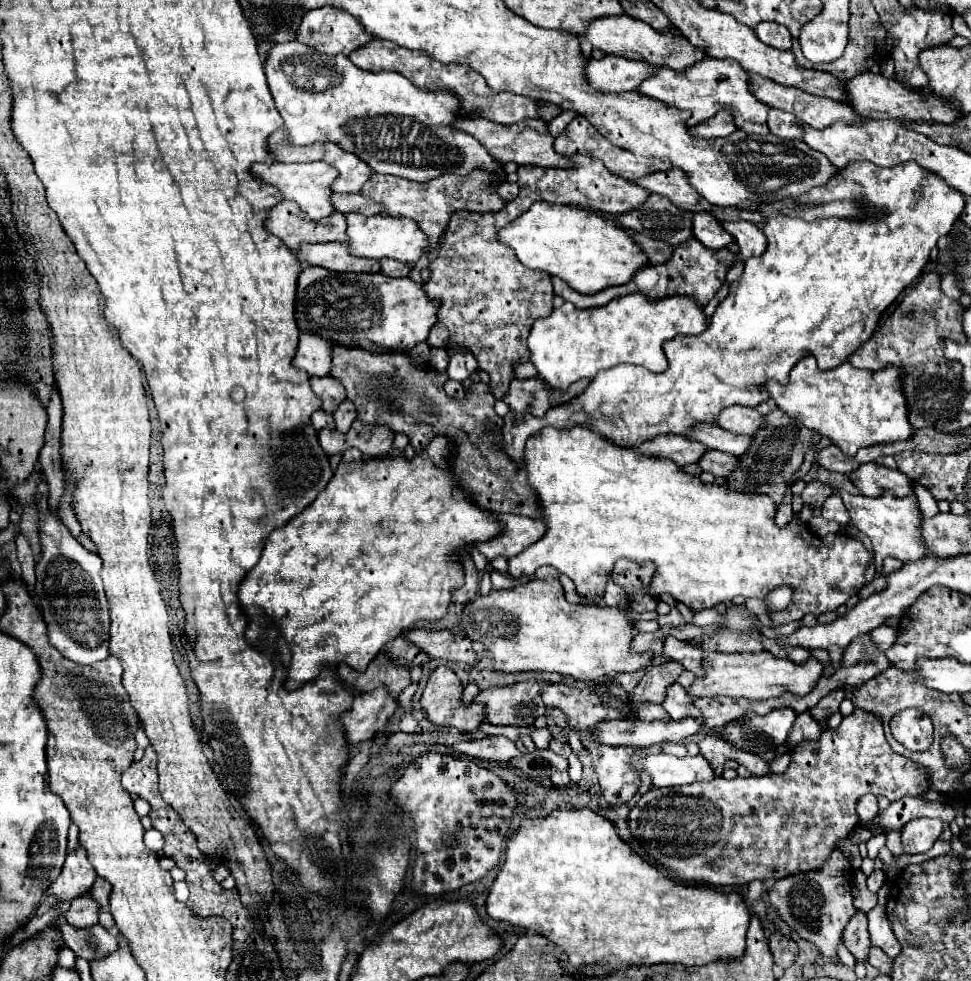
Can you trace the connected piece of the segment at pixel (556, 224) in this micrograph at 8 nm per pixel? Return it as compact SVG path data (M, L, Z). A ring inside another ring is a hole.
M537 201L529 211L499 229L497 241L511 247L527 269L541 269L549 275L559 275L575 291L585 295L599 293L605 287L623 285L643 265L647 265L645 253L629 241L627 231L597 213L569 205Z

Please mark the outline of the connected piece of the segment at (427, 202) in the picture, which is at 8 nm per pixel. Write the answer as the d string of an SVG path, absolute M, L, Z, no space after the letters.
M473 169L465 177L455 175L455 173L445 173L445 175L439 175L437 179L427 181L427 183L415 183L415 181L393 177L393 175L373 173L369 177L369 181L363 185L361 195L383 205L385 215L411 217L419 225L419 229L427 235L429 245L427 245L425 253L431 253L437 247L441 233L447 227L447 219L453 211L459 211L459 209L475 211L475 213L497 213L497 211L501 211L505 207L505 201L497 195L499 185L501 185L501 181L495 173L481 171L481 169Z

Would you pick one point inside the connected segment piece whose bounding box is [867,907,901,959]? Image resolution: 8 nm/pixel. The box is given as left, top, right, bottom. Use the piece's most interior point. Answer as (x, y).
(882, 935)

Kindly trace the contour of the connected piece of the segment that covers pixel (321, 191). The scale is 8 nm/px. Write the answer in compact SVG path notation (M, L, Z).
M315 161L315 163L293 163L293 165L283 165L283 163L255 163L251 169L253 177L257 177L257 181L263 181L267 185L273 185L279 189L281 197L287 201L293 201L299 205L299 209L313 221L319 221L323 217L327 217L329 213L333 213L333 205L329 201L331 195L331 183L337 177L337 169L325 165L323 161Z

